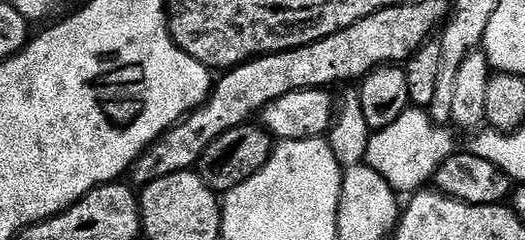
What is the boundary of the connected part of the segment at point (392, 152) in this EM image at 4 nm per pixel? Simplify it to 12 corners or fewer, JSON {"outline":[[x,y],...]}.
{"outline":[[412,106],[372,132],[365,162],[414,194],[456,155],[450,127]]}

